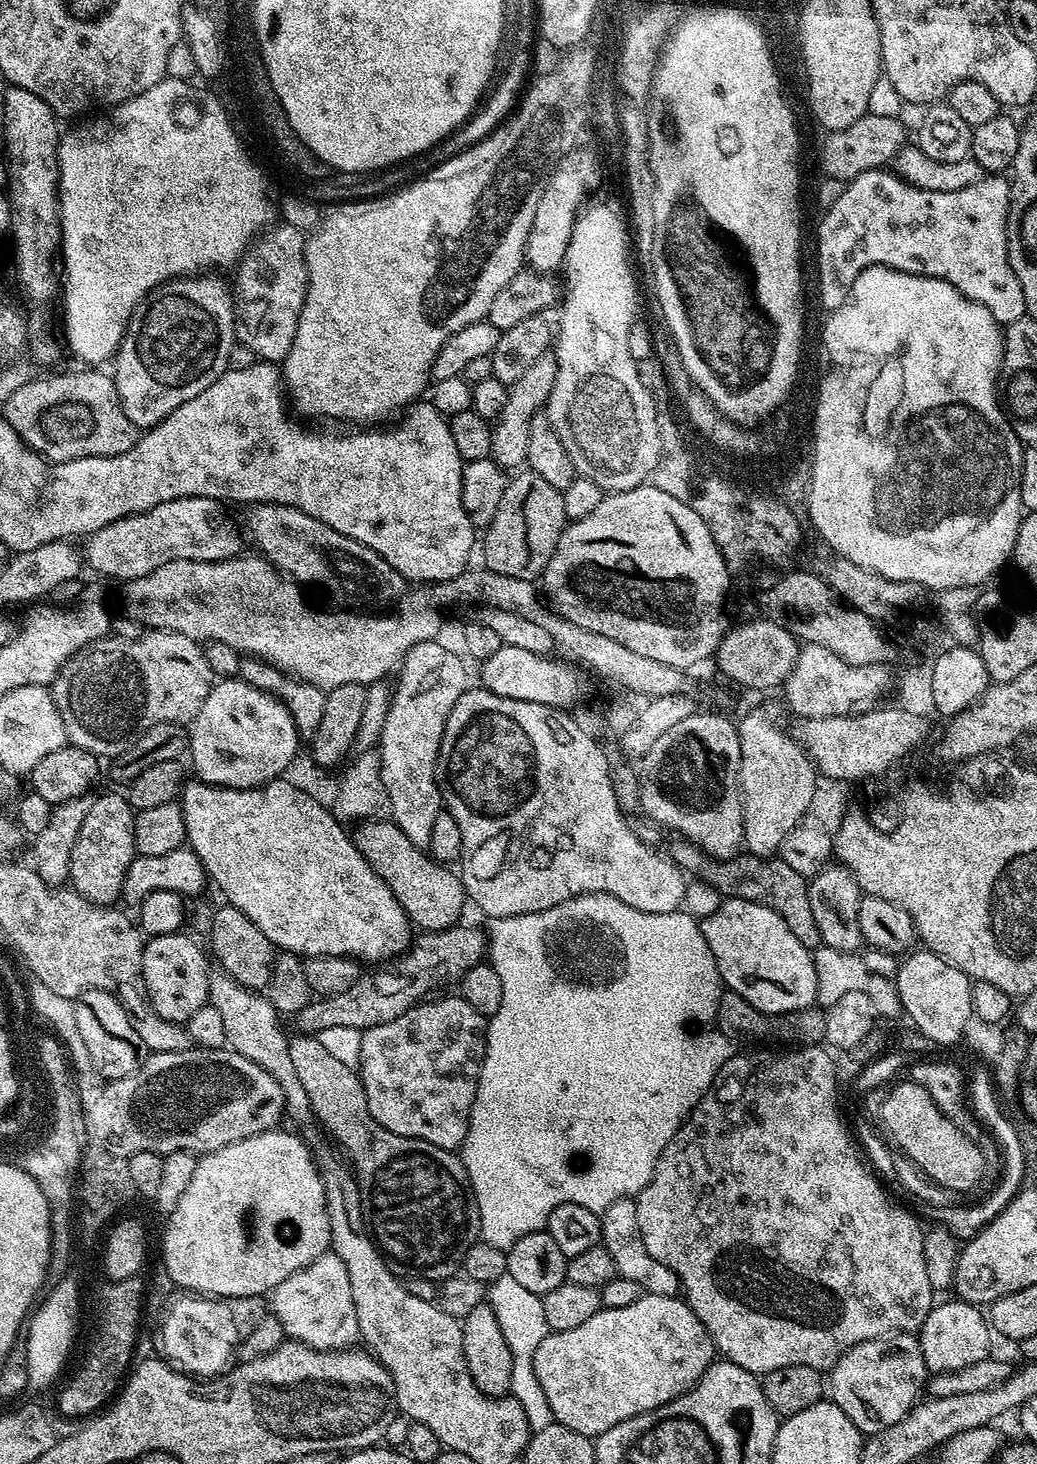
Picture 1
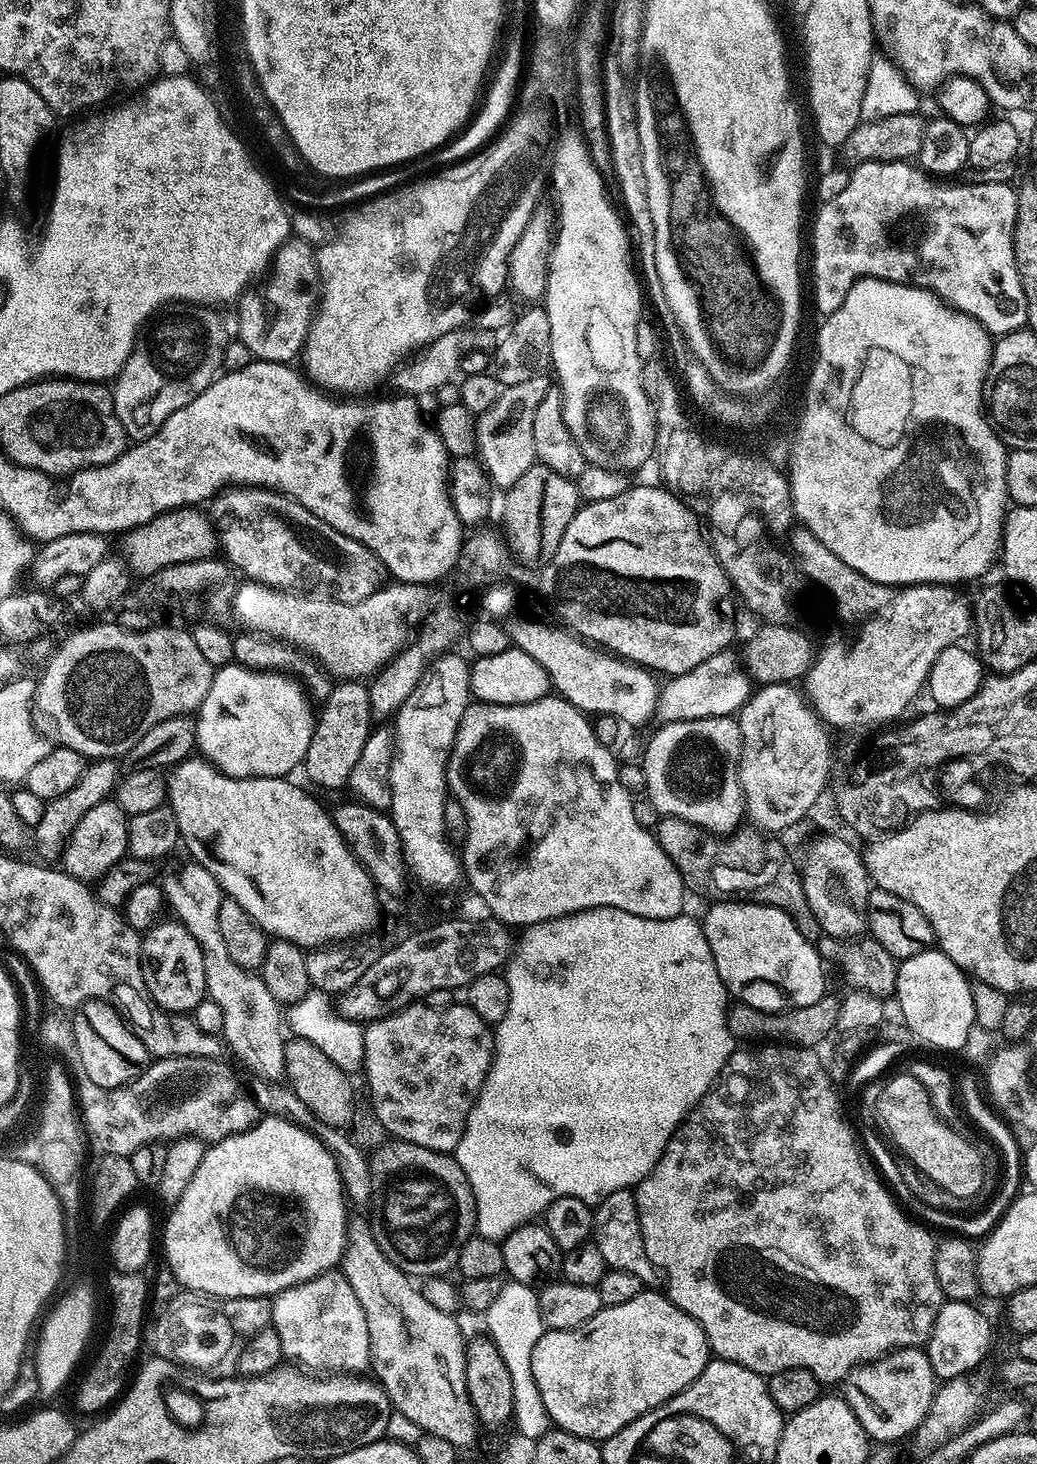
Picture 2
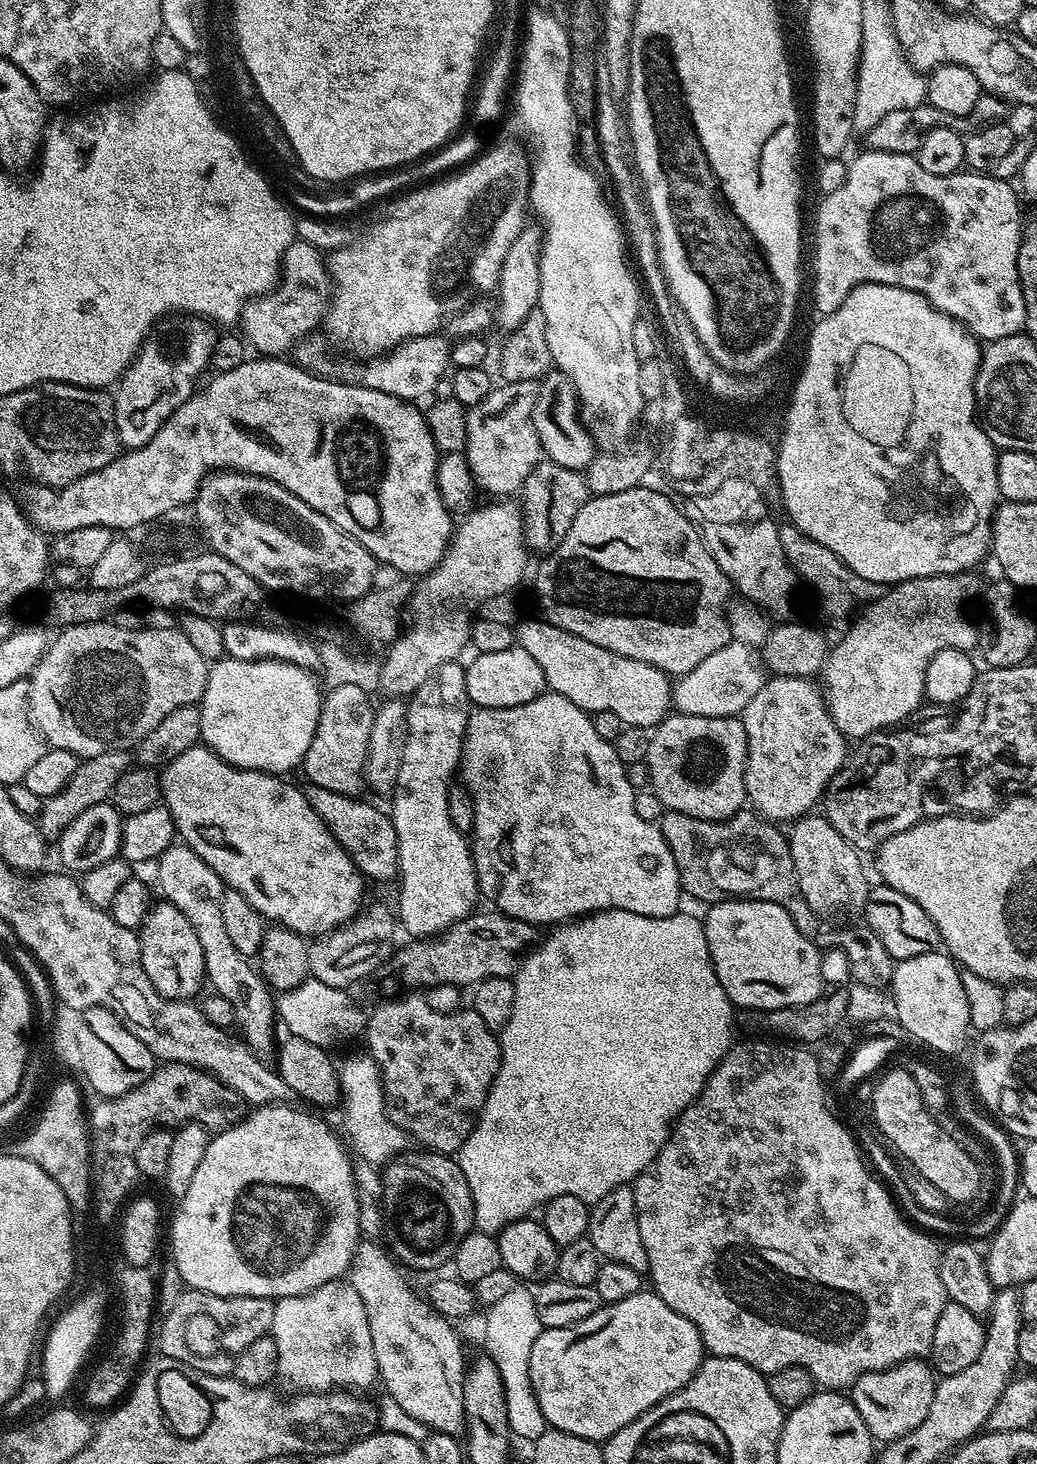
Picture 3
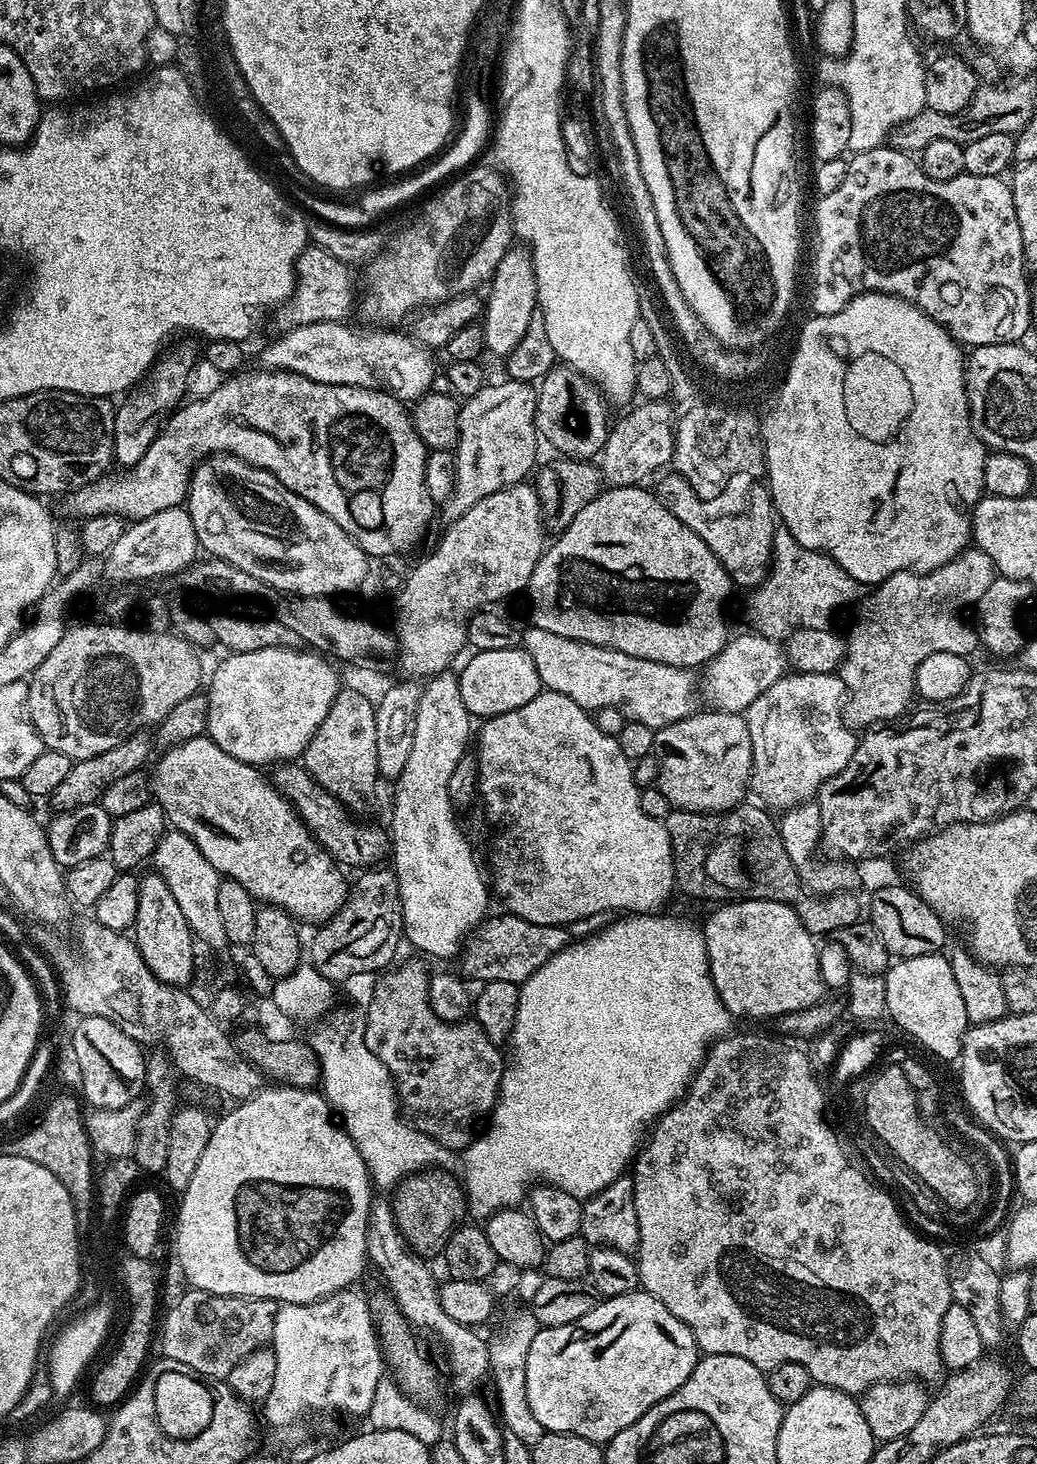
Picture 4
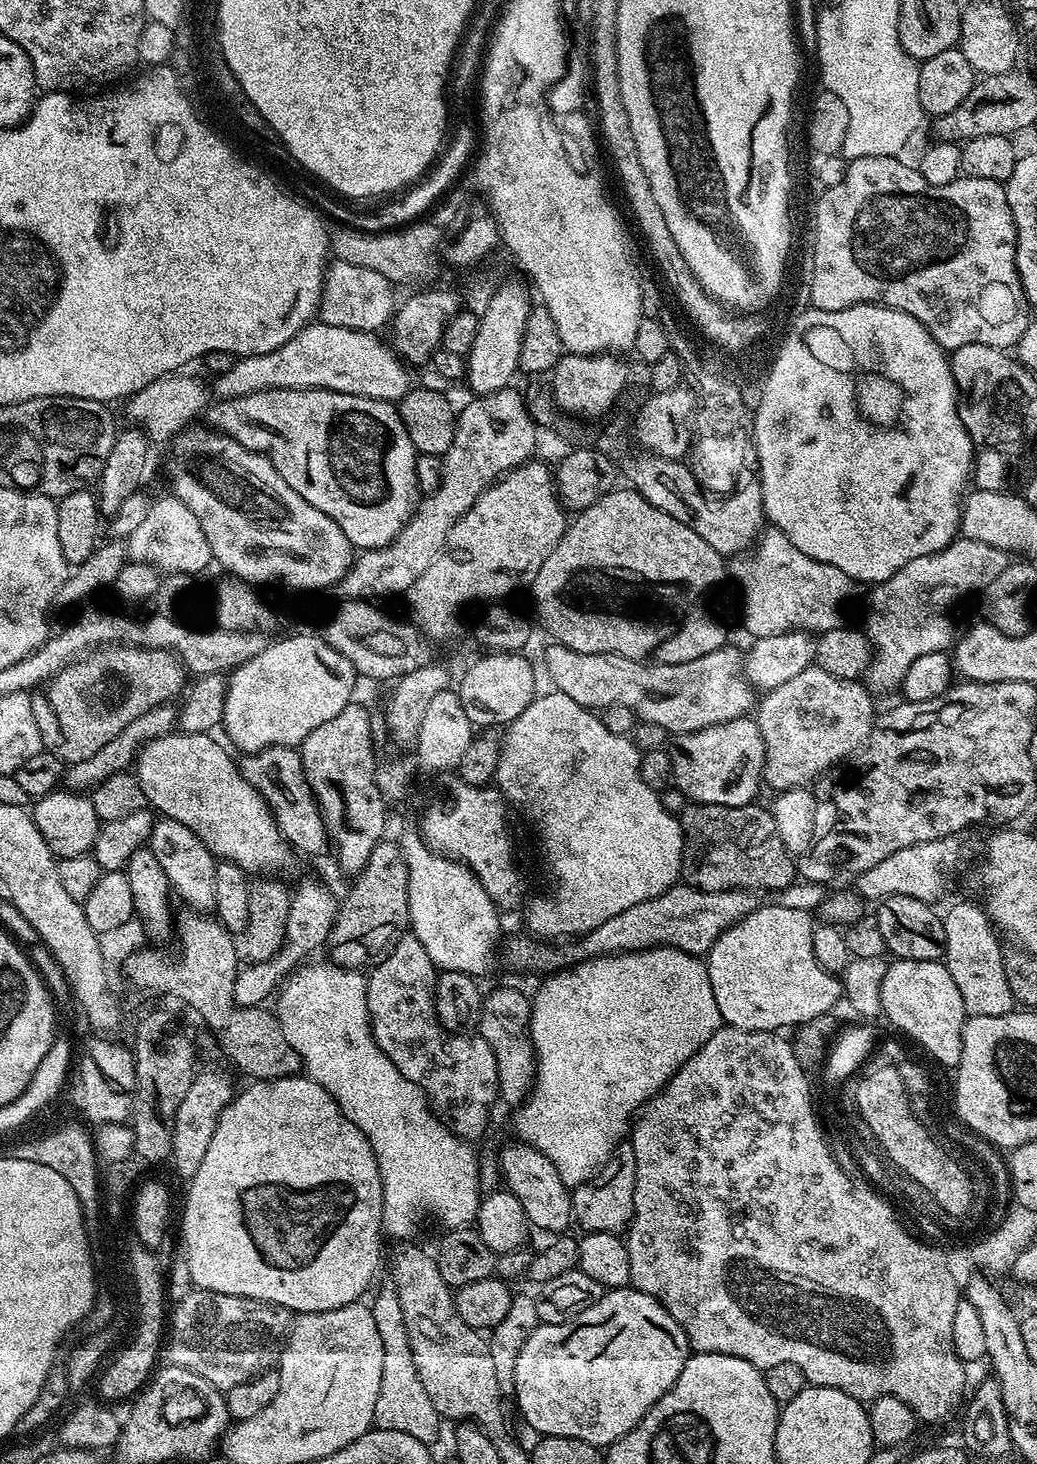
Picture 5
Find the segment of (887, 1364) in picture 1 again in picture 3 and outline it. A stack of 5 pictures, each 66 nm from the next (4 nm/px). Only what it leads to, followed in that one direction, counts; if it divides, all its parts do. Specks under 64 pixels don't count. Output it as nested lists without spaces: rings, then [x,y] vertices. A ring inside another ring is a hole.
[[[923,1359],[903,1360],[889,1368],[862,1374],[850,1386],[850,1399],[872,1437],[887,1442],[914,1430],[930,1414],[937,1383],[933,1369]]]

